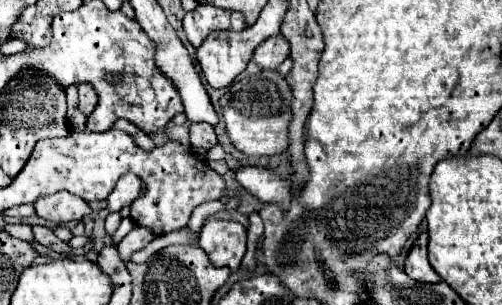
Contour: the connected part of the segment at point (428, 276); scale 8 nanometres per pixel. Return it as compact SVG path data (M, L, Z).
M414 244L408 258L406 258L406 264L404 264L404 270L406 274L416 280L416 282L428 282L428 284L438 284L442 282L442 278L432 270L430 262L428 262L428 256L426 256L426 248L420 246L420 244Z

